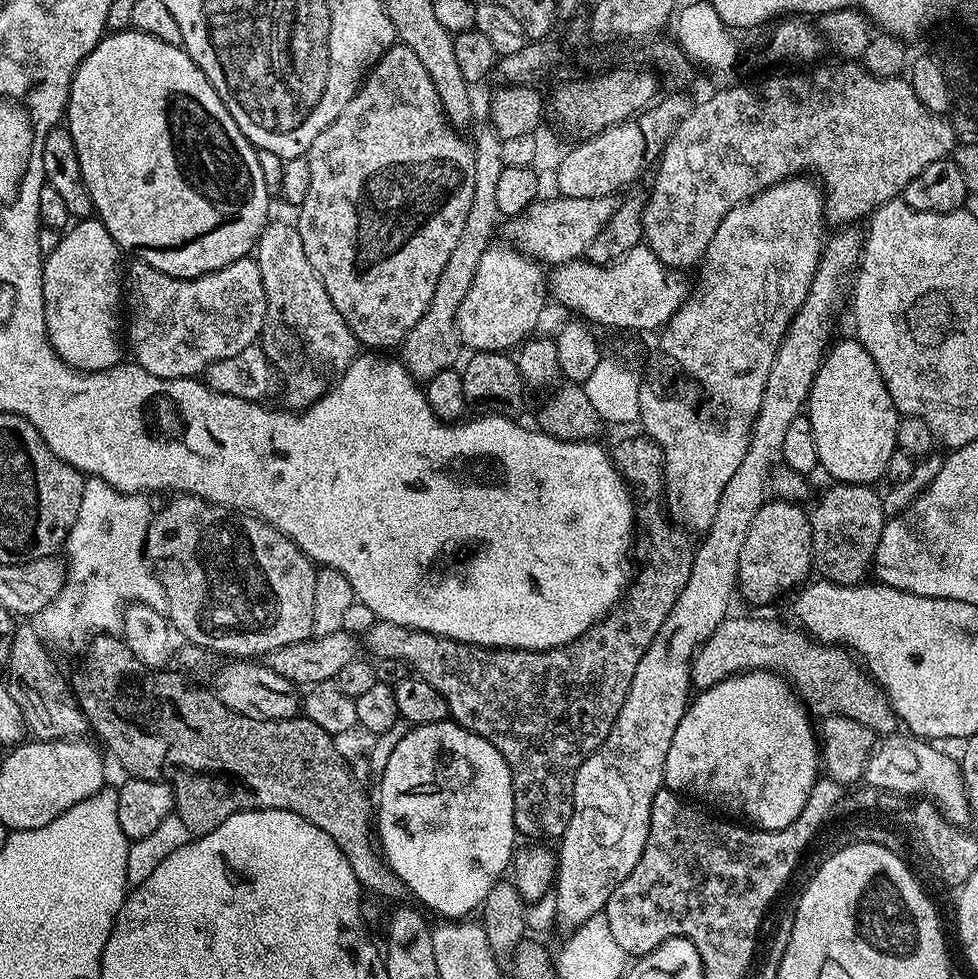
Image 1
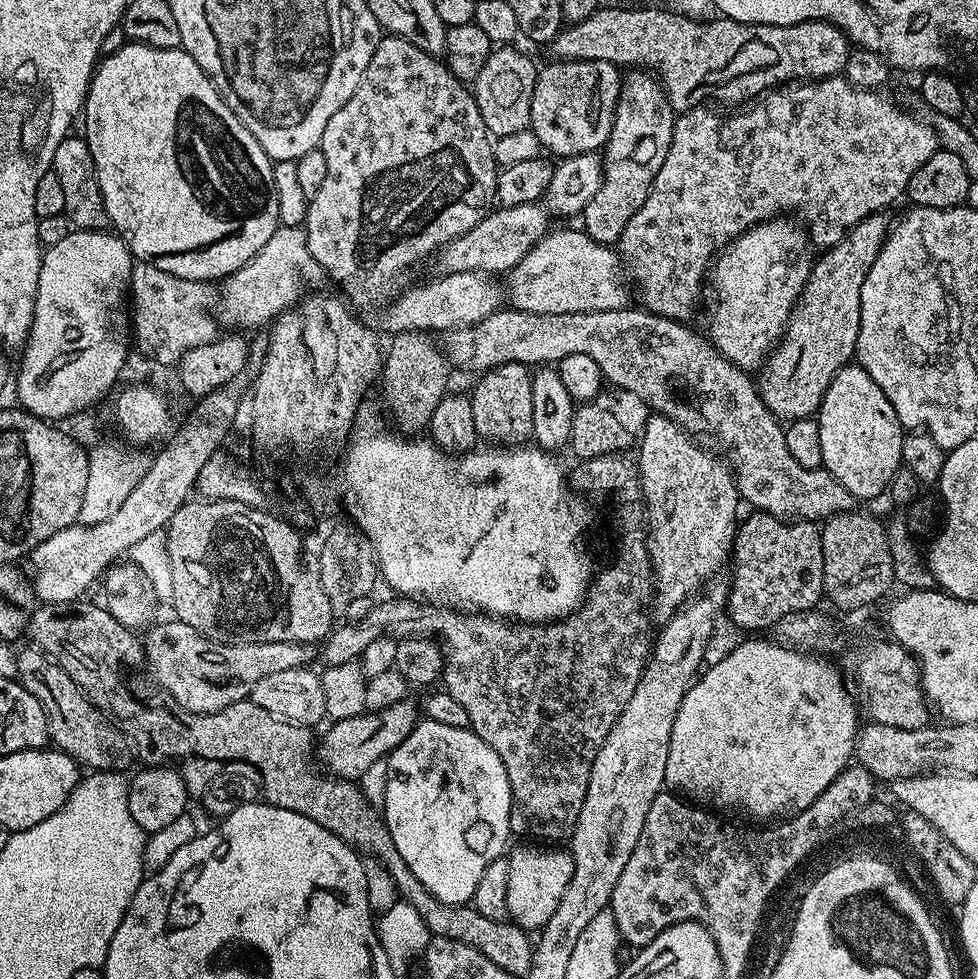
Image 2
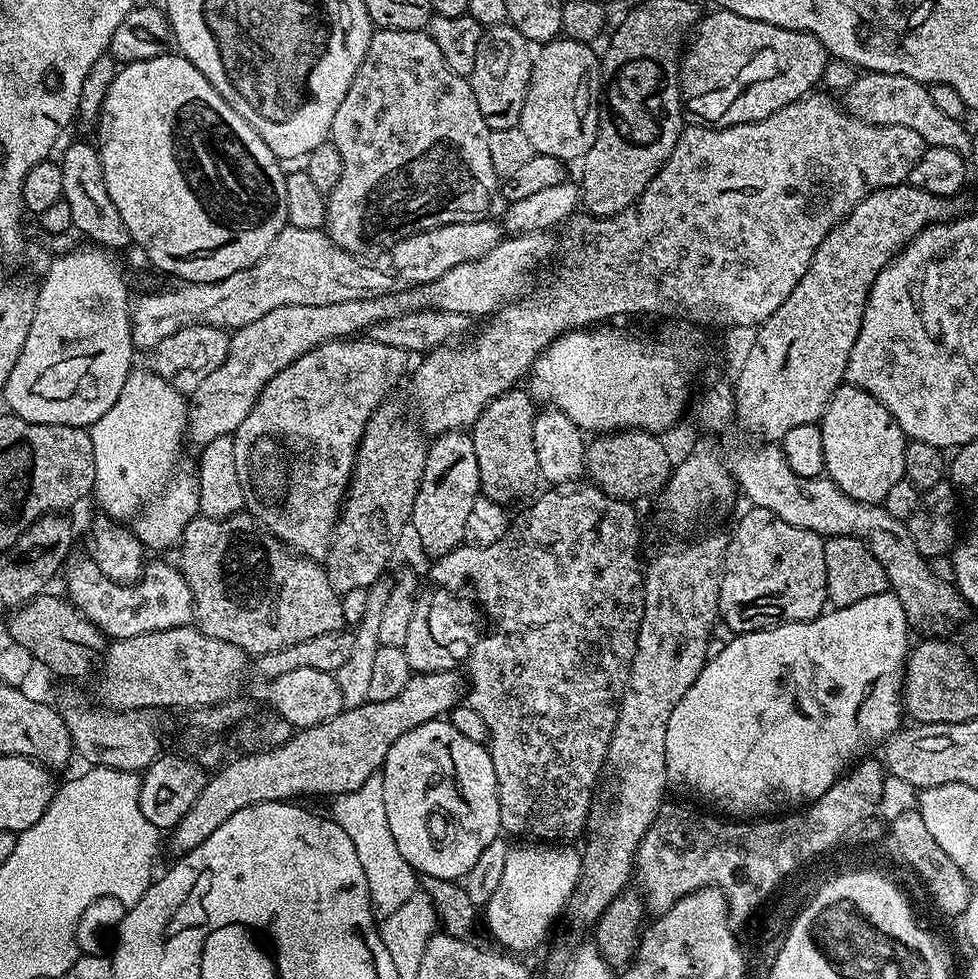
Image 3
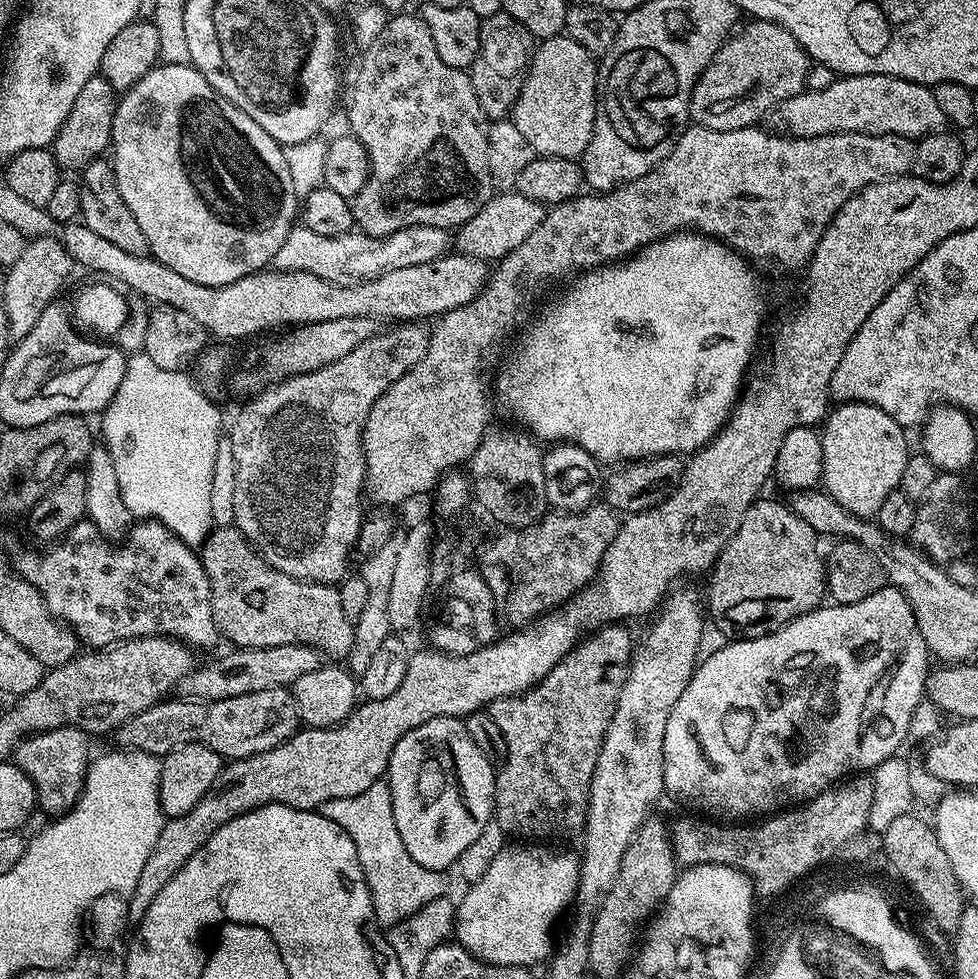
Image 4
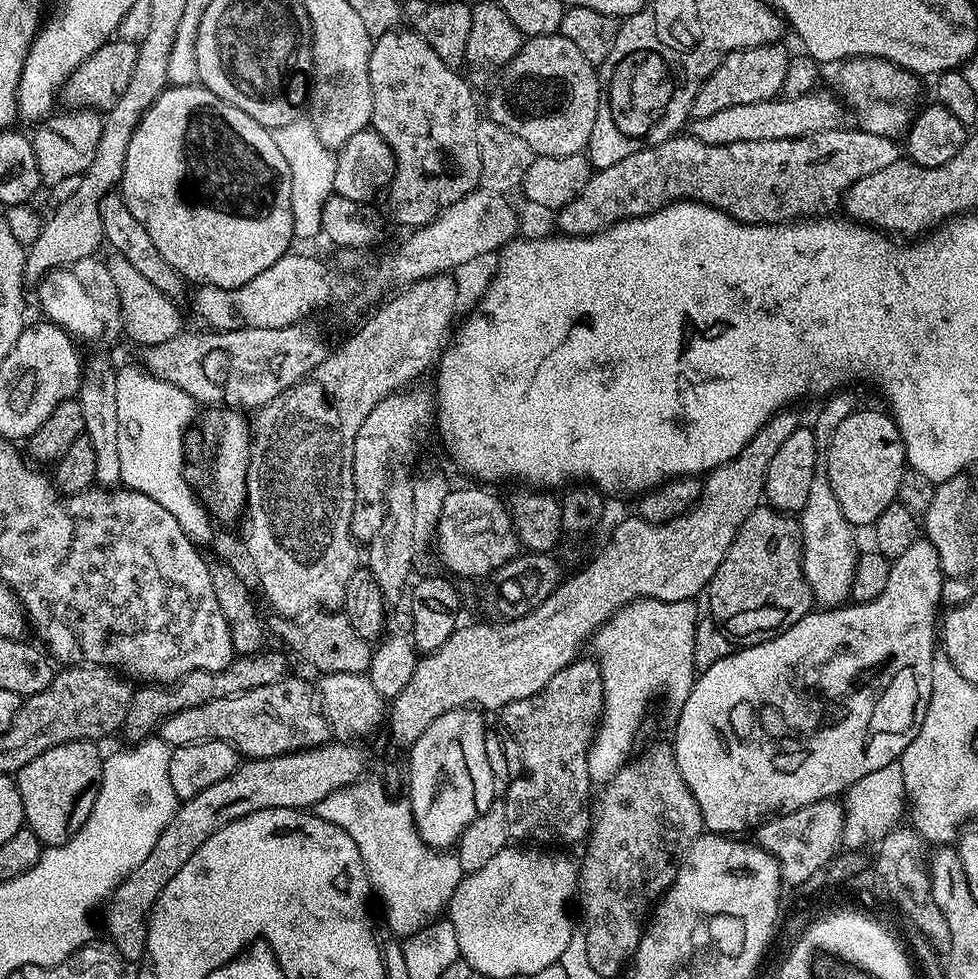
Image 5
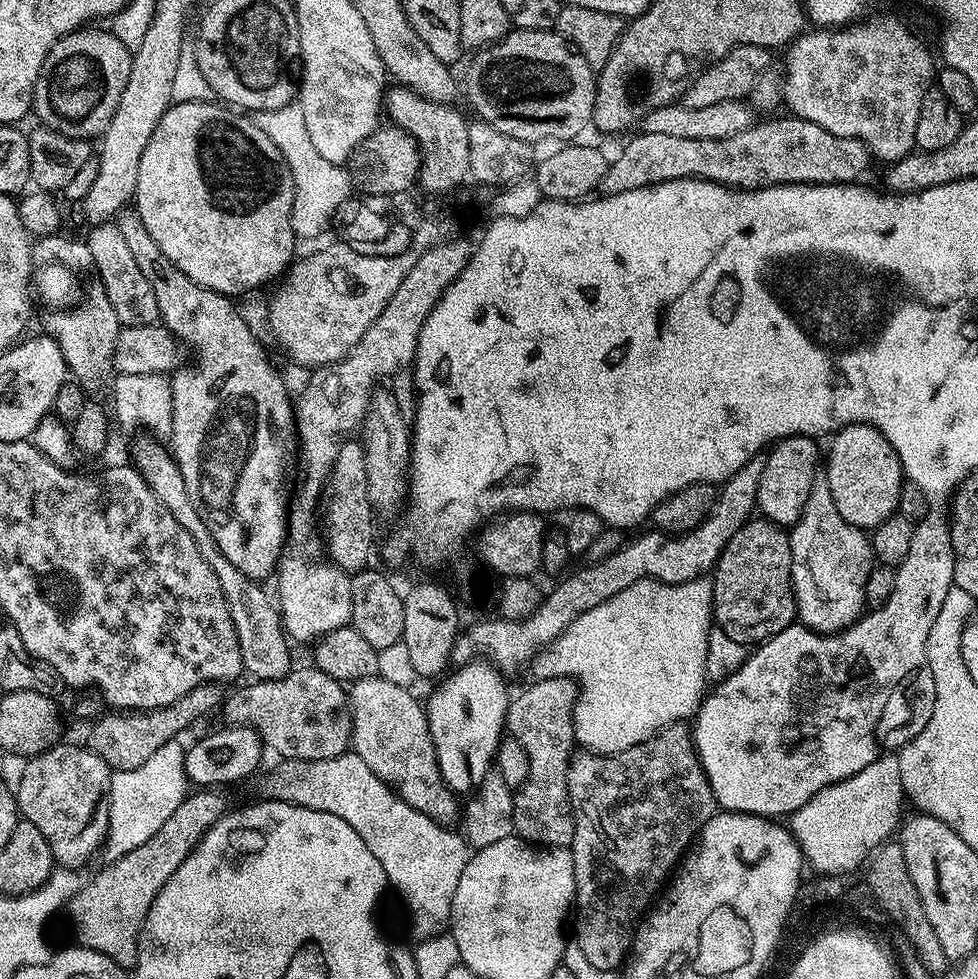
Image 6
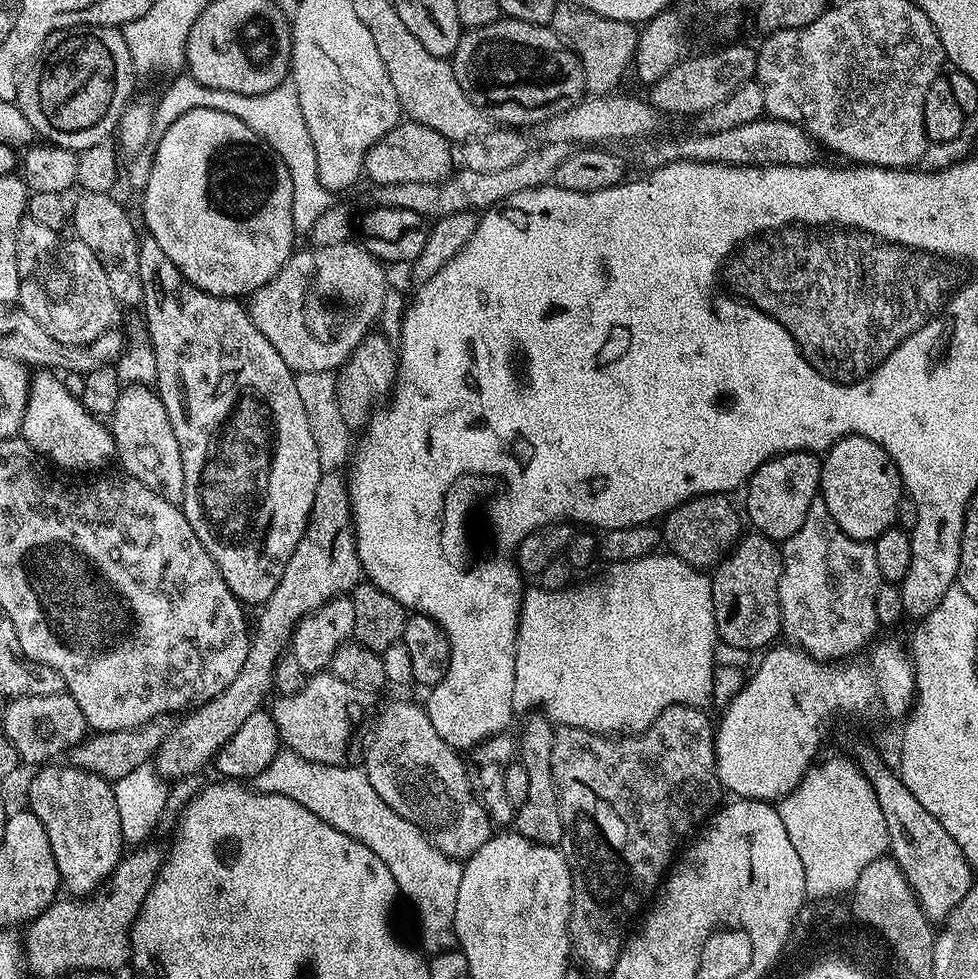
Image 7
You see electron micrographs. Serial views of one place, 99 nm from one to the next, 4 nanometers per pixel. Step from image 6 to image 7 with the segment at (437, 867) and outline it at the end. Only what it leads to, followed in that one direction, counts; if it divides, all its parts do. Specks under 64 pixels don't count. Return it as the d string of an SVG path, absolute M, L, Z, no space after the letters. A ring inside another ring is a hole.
M282 750L274 762L262 770L262 774L254 777L254 788L255 791L278 794L306 806L310 814L318 814L318 818L342 830L342 834L360 840L374 850L374 854L386 862L386 870L394 874L399 895L403 899L405 896L416 911L416 920L424 935L423 951L428 951L428 954L453 951L457 947L454 902L458 902L463 863L442 854L442 850L429 842L427 834L414 826L414 822L406 822L402 814L394 814L394 810L378 798L378 790L370 786L370 778L363 767L352 767L310 762L298 754Z

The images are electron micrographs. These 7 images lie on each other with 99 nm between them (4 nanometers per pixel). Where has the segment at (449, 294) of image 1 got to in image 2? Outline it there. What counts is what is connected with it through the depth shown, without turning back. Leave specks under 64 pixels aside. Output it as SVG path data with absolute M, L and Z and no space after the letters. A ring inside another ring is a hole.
M398 332L391 337L392 345L387 345L382 360L382 384L384 380L384 400L396 419L395 427L404 434L420 434L434 414L434 406L449 391L448 372L450 365L447 356L432 340L428 332Z

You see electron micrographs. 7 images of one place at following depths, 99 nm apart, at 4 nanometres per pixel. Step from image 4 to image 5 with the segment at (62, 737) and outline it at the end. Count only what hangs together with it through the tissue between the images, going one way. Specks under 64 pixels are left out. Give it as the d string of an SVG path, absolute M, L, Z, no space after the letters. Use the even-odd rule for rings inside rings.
M91 740L66 742L62 746L54 746L38 754L38 758L26 762L26 766L22 766L19 772L15 773L18 794L22 794L25 825L39 838L41 845L66 843L90 818L90 810L94 810L94 802L98 798L98 790L104 773L104 760L96 748L99 747Z

